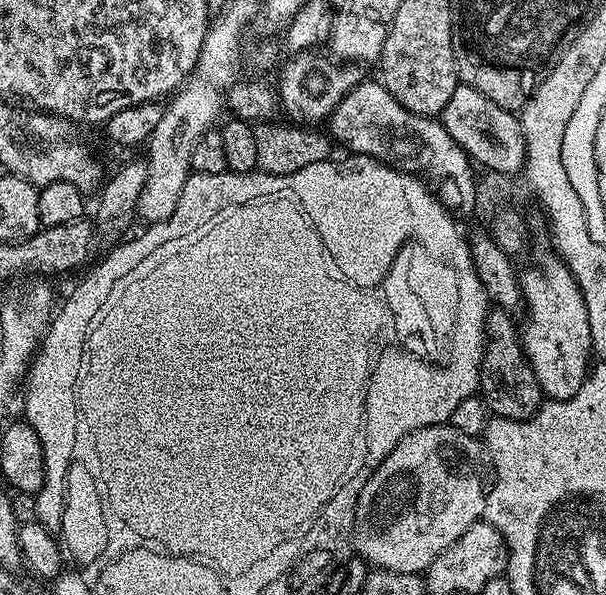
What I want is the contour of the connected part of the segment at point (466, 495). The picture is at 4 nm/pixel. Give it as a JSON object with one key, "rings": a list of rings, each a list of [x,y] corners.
{"rings":[[[454,423],[420,427],[404,435],[360,491],[355,507],[353,552],[376,569],[425,574],[436,555],[452,547],[452,543],[456,543],[472,523],[483,520],[488,492],[488,485],[482,482],[482,473],[478,470],[478,456],[483,456],[483,453],[479,438],[477,441],[469,437]]]}

